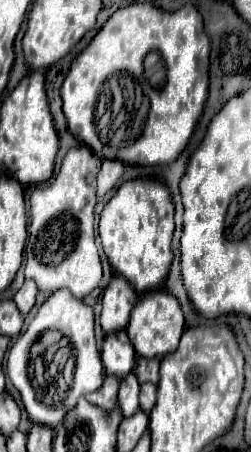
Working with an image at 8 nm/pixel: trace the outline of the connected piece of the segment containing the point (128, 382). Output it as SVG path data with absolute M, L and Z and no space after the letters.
M132 369L120 381L120 391L118 391L118 405L124 413L124 417L130 417L138 409L138 393L140 393L140 383L138 383L136 371Z

